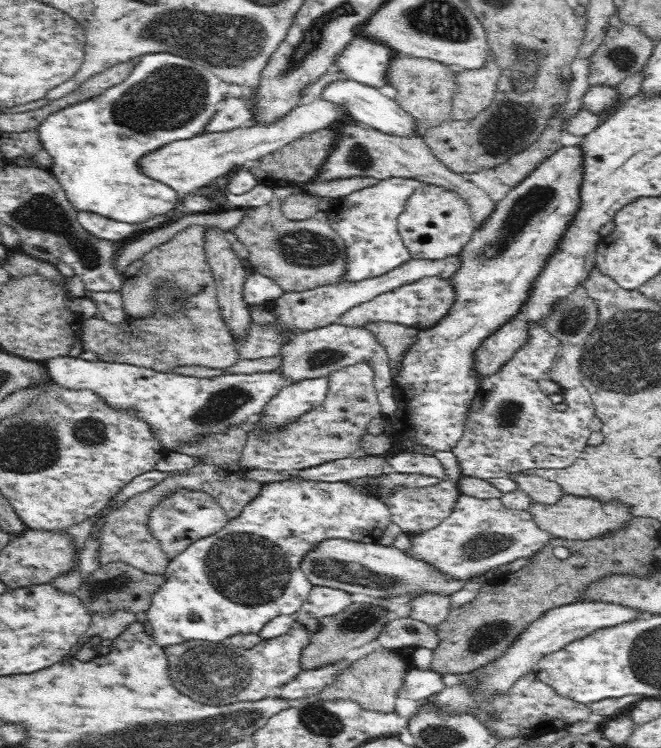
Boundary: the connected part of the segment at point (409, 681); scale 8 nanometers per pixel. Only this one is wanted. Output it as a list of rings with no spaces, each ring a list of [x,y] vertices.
[[[411,669],[404,676],[402,686],[398,688],[396,696],[422,701],[446,687],[444,678],[440,674],[428,670]]]

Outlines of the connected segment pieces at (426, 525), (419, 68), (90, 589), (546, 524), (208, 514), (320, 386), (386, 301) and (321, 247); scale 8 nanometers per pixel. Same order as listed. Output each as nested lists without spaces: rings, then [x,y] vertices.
[[[438,451],[434,452],[434,457],[444,468],[446,479],[440,480],[438,484],[430,486],[420,486],[412,488],[411,486],[394,486],[390,490],[388,497],[383,502],[391,513],[391,522],[400,526],[404,533],[416,533],[424,530],[430,530],[438,523],[448,517],[457,504],[460,496],[458,492],[458,481],[462,477],[462,472],[458,463],[458,458],[452,452]]]
[[[392,54],[385,69],[390,86],[398,92],[396,98],[392,98],[393,102],[412,117],[412,134],[422,137],[428,129],[451,118],[452,98],[457,88],[452,82],[455,68],[428,59]]]
[[[116,561],[104,563],[100,566],[74,593],[79,595],[91,613],[100,612],[107,607],[115,608],[115,610],[123,607],[124,610],[139,613],[148,610],[153,594],[164,582],[165,577],[163,575],[150,575],[129,566],[128,563]]]
[[[563,495],[558,502],[552,505],[539,503],[530,504],[526,510],[540,530],[550,533],[554,537],[566,538],[568,540],[584,540],[596,538],[613,530],[614,527],[624,526],[633,514],[624,505],[601,505],[590,498],[578,498],[570,495]]]
[[[180,490],[168,498],[156,510],[152,510],[149,526],[152,534],[160,541],[164,554],[172,560],[181,551],[186,550],[196,540],[216,534],[228,522],[225,511],[217,501],[202,491]]]
[[[326,378],[296,380],[285,386],[262,409],[264,421],[271,426],[284,426],[300,414],[320,406],[328,392]]]
[[[426,276],[412,282],[412,284],[405,284],[393,291],[380,294],[370,302],[351,308],[340,316],[337,322],[348,326],[364,326],[366,322],[379,320],[380,322],[398,322],[404,326],[416,327],[417,330],[420,330],[422,327],[432,326],[433,323],[438,322],[452,306],[452,300],[453,288],[452,285],[448,284],[448,279]]]
[[[273,186],[270,202],[245,209],[245,217],[230,230],[234,242],[247,248],[249,266],[275,280],[286,293],[312,290],[345,280],[347,248],[331,227],[327,213],[318,210],[314,217],[302,222],[289,221],[281,211],[281,204],[290,195],[294,195],[292,186]]]

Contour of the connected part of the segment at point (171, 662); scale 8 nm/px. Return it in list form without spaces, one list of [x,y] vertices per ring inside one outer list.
[[[298,625],[276,638],[261,639],[256,646],[240,648],[234,645],[190,641],[162,647],[168,659],[168,678],[182,695],[197,703],[222,706],[240,701],[273,698],[282,685],[298,676],[300,650],[309,642],[310,633]]]

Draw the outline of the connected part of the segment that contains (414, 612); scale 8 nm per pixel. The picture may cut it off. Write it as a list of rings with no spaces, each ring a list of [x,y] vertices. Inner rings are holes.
[[[439,592],[424,593],[411,602],[409,616],[425,622],[431,627],[437,626],[448,614],[451,595]]]

